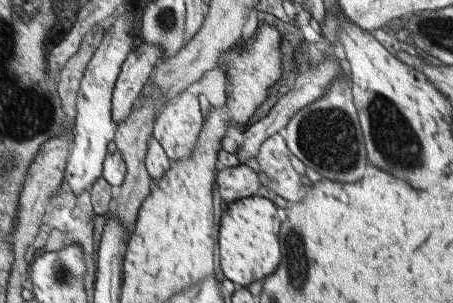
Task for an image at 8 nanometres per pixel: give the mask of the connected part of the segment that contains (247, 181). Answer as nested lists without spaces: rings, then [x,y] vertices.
[[[241,164],[221,170],[217,184],[223,204],[256,195],[262,186],[257,172]]]

